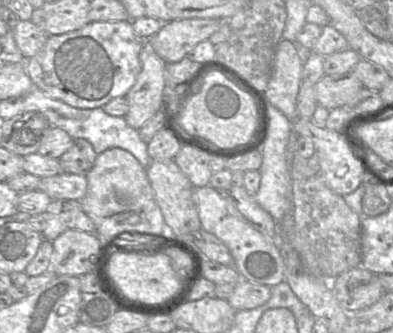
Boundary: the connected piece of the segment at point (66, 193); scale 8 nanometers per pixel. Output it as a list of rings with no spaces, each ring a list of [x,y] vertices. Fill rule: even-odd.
[[[62,173],[56,176],[41,178],[39,190],[46,193],[52,200],[80,201],[87,192],[87,179],[84,174]]]

